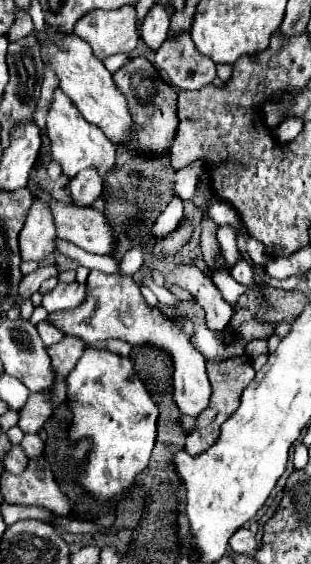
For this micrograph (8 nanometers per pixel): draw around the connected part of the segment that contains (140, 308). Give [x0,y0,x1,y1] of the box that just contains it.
[46,271,212,417]

